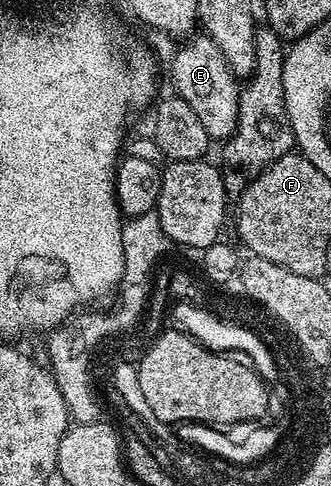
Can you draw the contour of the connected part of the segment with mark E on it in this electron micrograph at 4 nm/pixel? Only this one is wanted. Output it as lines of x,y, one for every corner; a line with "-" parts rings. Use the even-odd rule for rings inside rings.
204,32
194,33
192,36
184,39
181,46
173,54
173,63
169,66
169,74
173,77
173,86
176,97
187,100
191,108
195,111
195,116
199,116
203,129
207,132
210,140
227,140
235,132
237,127
237,117
239,116
239,96
241,95
241,86
236,74
231,72
227,60
223,60
223,52
215,48
215,40
211,40
208,34

